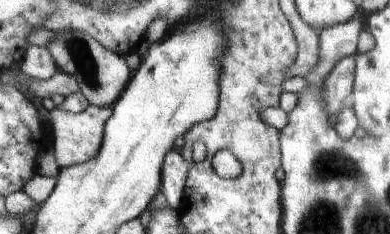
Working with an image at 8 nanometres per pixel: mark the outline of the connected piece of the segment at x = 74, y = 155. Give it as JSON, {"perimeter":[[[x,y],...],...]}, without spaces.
{"perimeter":[[[91,105],[88,110],[80,114],[74,114],[68,110],[54,109],[51,112],[52,123],[50,126],[51,139],[54,141],[53,148],[56,151],[56,158],[62,168],[74,164],[84,164],[96,158],[100,154],[100,148],[104,146],[106,136],[106,124],[114,116],[114,107],[100,108]]]}

